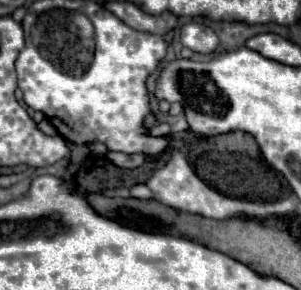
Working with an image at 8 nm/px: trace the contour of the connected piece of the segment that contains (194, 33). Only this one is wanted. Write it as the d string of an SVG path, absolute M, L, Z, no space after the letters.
M188 23L182 27L182 45L190 47L196 53L212 53L218 49L218 37L216 33L200 23Z

